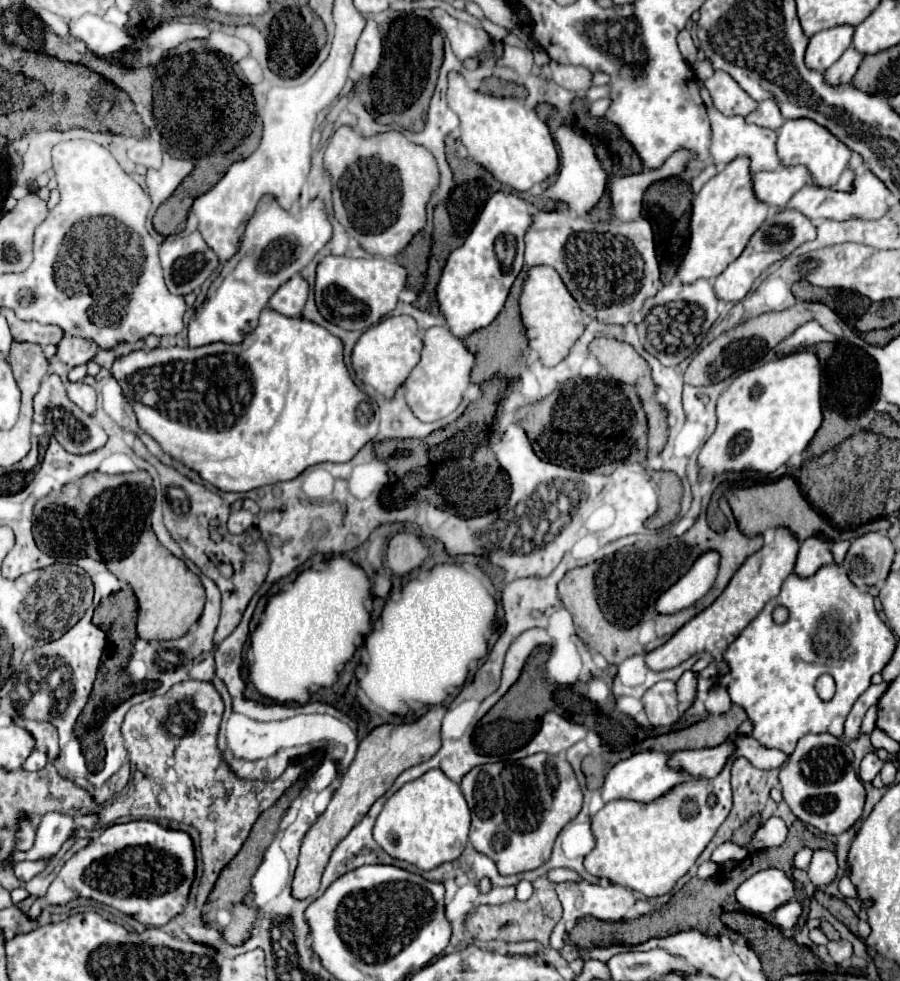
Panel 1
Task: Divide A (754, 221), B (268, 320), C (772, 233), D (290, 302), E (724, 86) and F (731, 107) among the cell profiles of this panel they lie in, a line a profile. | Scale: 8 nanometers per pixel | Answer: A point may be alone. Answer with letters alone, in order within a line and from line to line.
A
B
C
D
E F

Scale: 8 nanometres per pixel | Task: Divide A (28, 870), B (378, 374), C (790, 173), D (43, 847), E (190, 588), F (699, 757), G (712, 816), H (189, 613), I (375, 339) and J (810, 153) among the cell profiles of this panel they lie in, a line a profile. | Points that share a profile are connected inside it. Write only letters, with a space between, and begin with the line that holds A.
A
B I
C
D
E H
F
G
J

